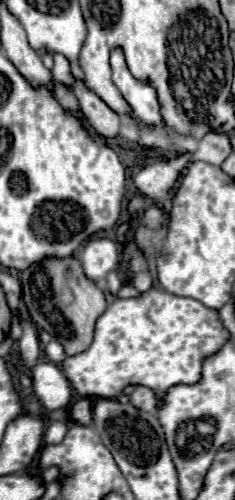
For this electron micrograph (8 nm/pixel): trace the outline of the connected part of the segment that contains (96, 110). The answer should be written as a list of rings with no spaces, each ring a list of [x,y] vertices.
[[[75,82],[75,96],[81,104],[83,120],[91,130],[103,138],[115,138],[121,128],[121,116],[111,110],[97,94],[93,94],[83,82]]]

